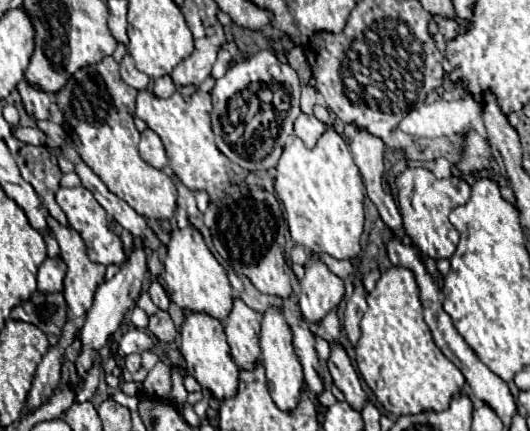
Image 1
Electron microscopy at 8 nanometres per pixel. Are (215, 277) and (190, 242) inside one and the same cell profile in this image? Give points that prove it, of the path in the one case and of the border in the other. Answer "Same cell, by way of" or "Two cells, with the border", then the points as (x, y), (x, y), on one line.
Same cell, by way of (191, 266)

